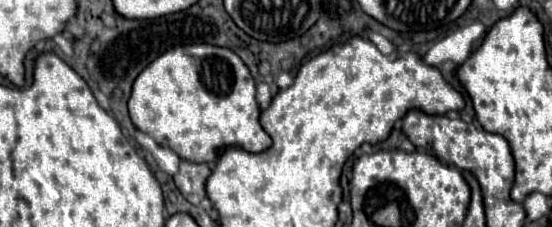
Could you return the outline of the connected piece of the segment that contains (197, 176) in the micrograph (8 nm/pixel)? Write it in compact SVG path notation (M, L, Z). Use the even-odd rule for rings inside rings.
M182 161L180 171L174 175L174 183L192 205L200 205L200 201L206 197L206 179L210 177L210 173L212 167L206 163L200 165Z

